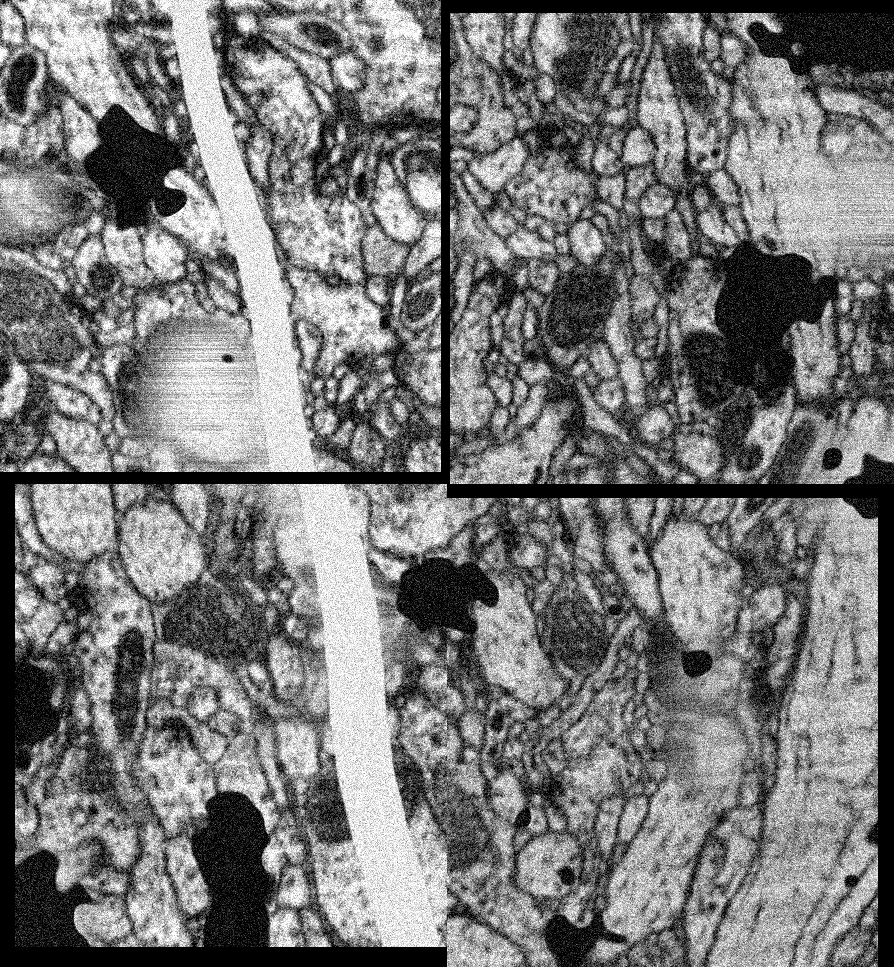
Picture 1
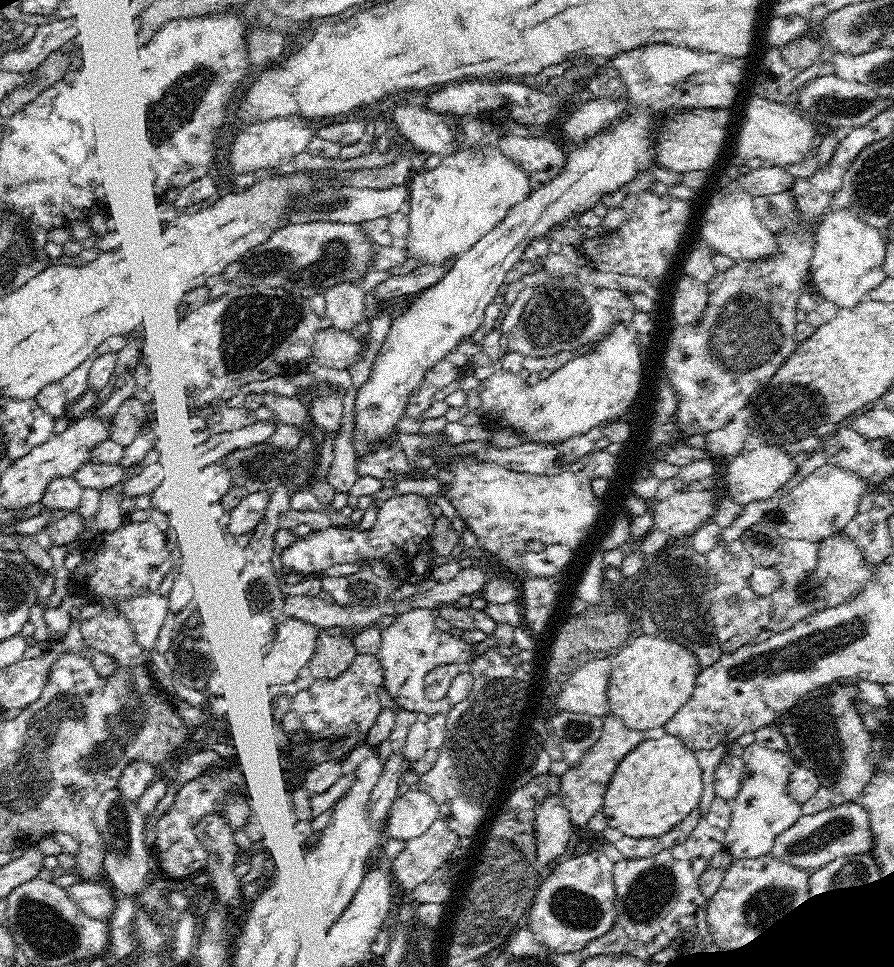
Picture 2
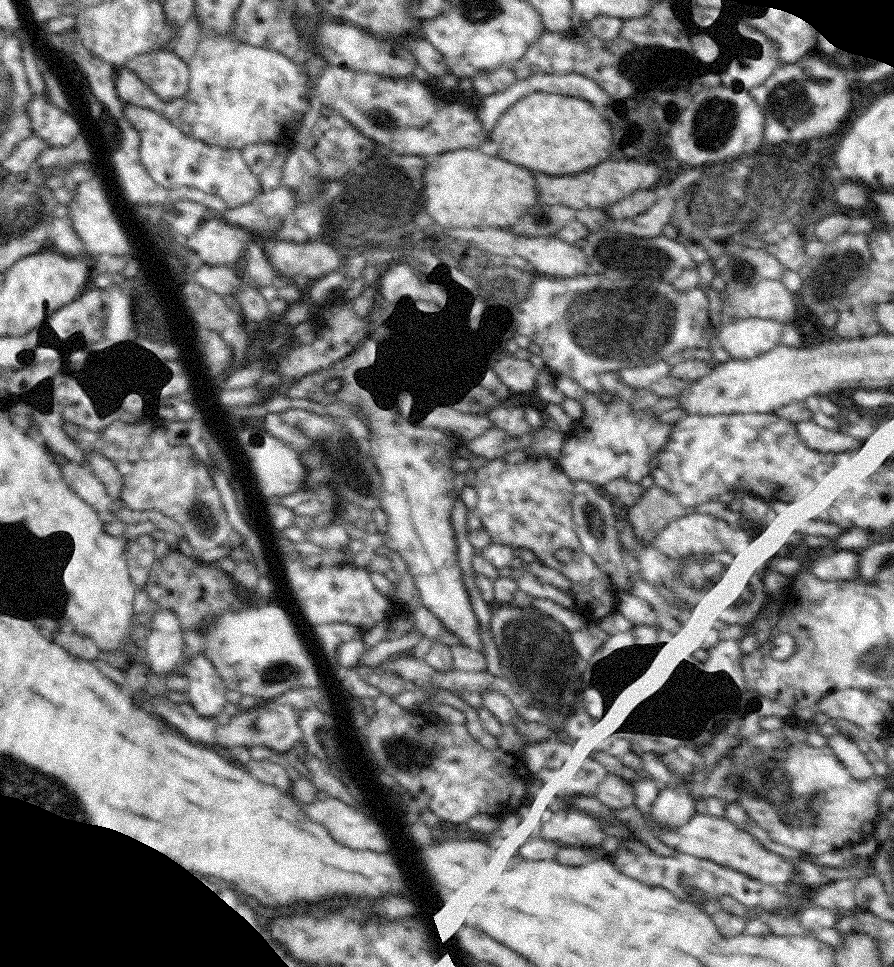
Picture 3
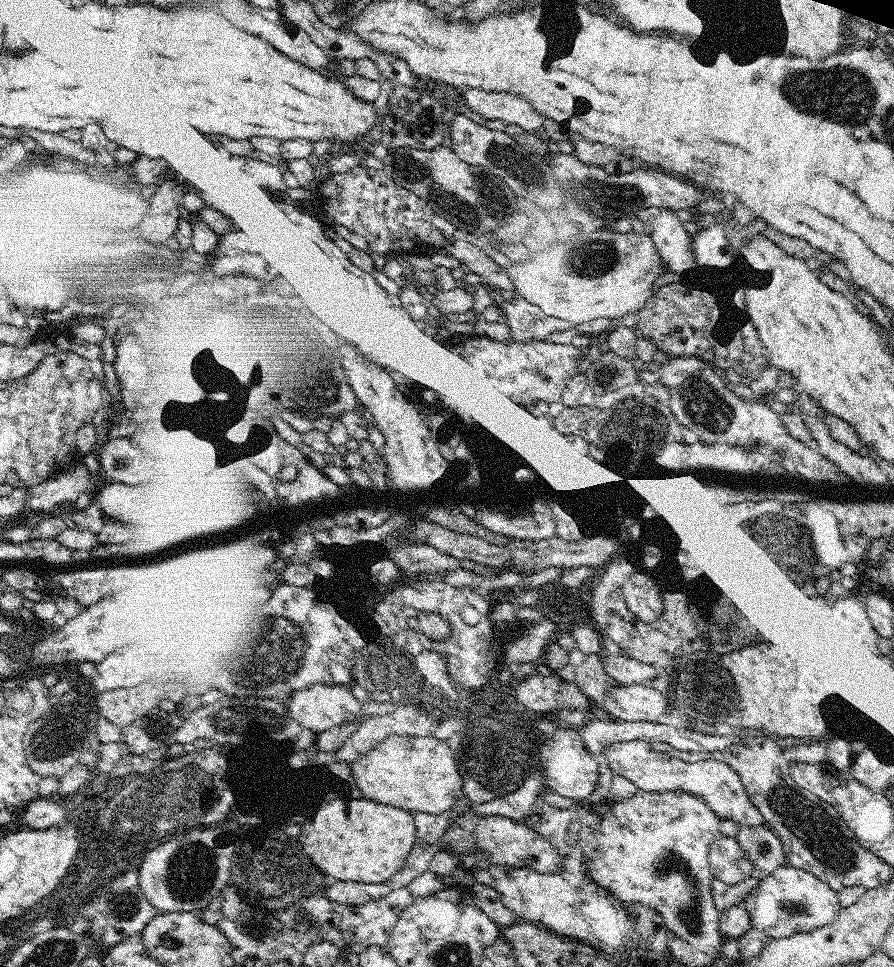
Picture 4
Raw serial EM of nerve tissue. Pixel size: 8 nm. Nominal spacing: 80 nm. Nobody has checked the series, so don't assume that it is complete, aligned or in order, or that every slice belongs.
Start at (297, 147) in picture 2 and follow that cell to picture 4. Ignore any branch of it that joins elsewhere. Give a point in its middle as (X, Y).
(506, 107)

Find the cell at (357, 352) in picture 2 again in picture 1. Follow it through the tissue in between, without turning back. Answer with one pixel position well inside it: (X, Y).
(655, 426)

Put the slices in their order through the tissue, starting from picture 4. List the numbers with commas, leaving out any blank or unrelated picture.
4, 3, 1, 2

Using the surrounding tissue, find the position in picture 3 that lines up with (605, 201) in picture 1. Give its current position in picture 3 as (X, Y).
(637, 745)

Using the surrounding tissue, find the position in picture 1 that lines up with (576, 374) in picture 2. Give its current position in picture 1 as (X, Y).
(522, 622)

